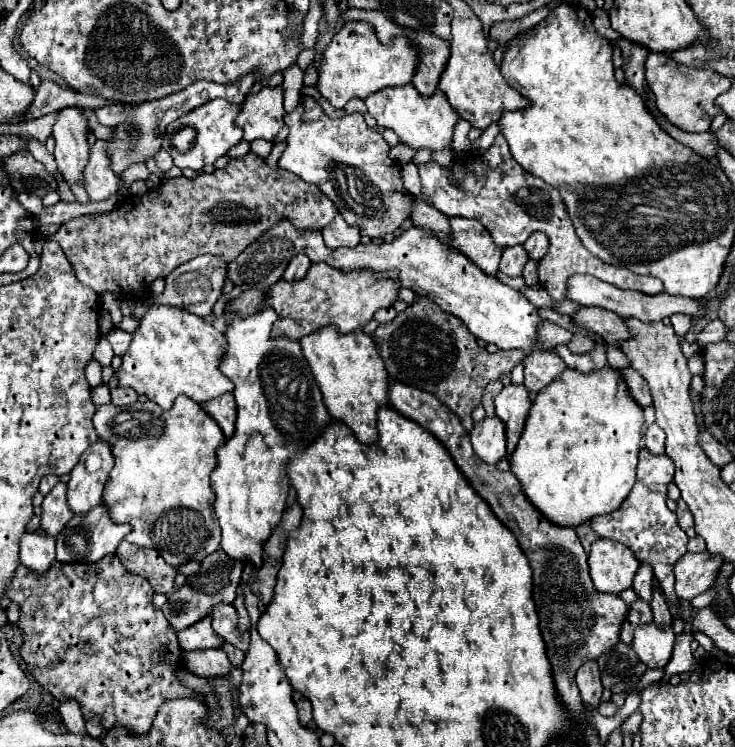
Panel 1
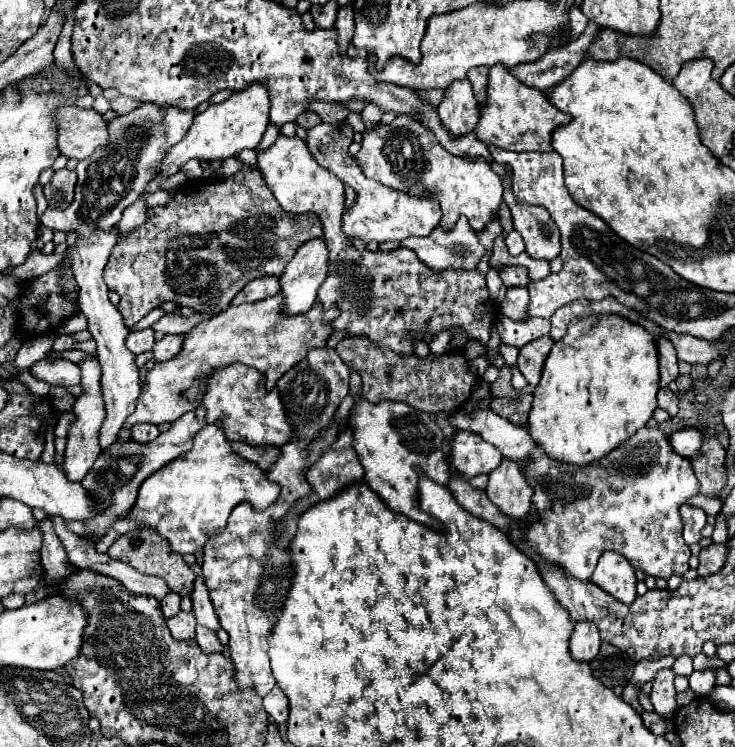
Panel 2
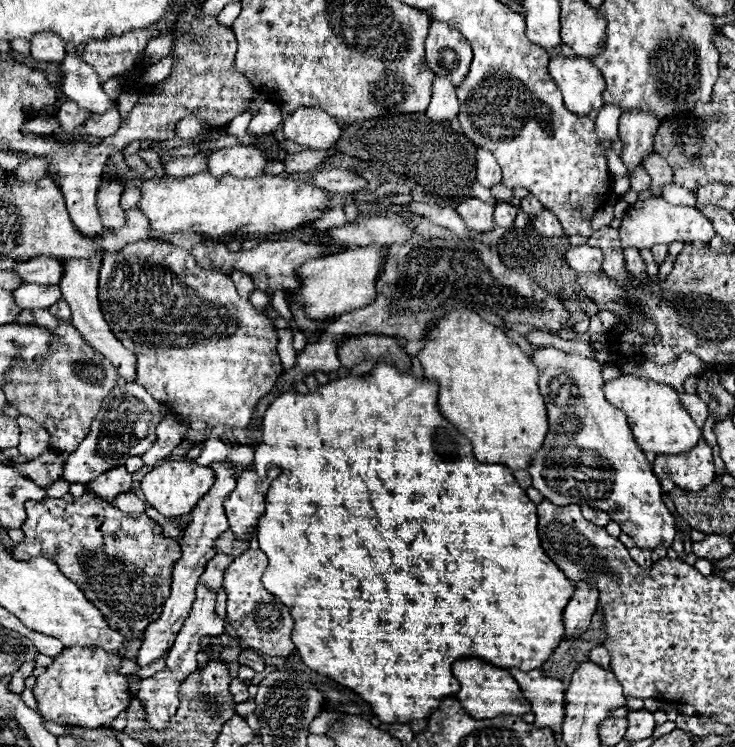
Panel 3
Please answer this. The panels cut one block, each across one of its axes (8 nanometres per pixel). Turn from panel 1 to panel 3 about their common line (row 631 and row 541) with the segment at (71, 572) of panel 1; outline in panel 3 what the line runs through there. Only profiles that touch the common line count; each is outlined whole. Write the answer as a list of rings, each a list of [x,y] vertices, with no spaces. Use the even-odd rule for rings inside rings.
[[[66,494],[62,498],[46,498],[42,502],[26,502],[28,518],[22,524],[24,540],[14,546],[12,556],[16,560],[30,560],[36,556],[52,560],[64,576],[76,582],[84,596],[104,614],[104,618],[128,640],[142,638],[144,628],[160,616],[160,608],[168,598],[172,584],[172,568],[180,558],[180,546],[162,534],[160,524],[146,514],[124,514],[110,502],[104,502],[92,494],[74,498]]]

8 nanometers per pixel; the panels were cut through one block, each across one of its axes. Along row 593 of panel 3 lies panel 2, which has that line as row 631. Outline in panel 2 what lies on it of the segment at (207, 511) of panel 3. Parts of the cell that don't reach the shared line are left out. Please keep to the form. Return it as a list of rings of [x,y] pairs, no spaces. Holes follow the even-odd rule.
[[[178,612],[176,616],[166,620],[172,636],[176,640],[194,640],[194,630],[196,630],[196,618],[192,612]]]

